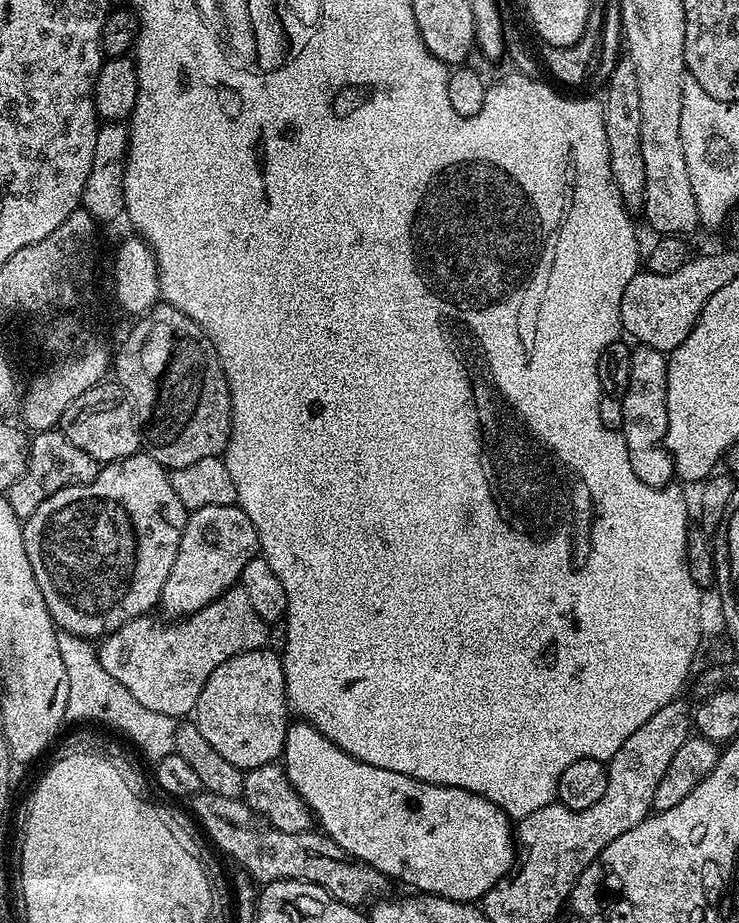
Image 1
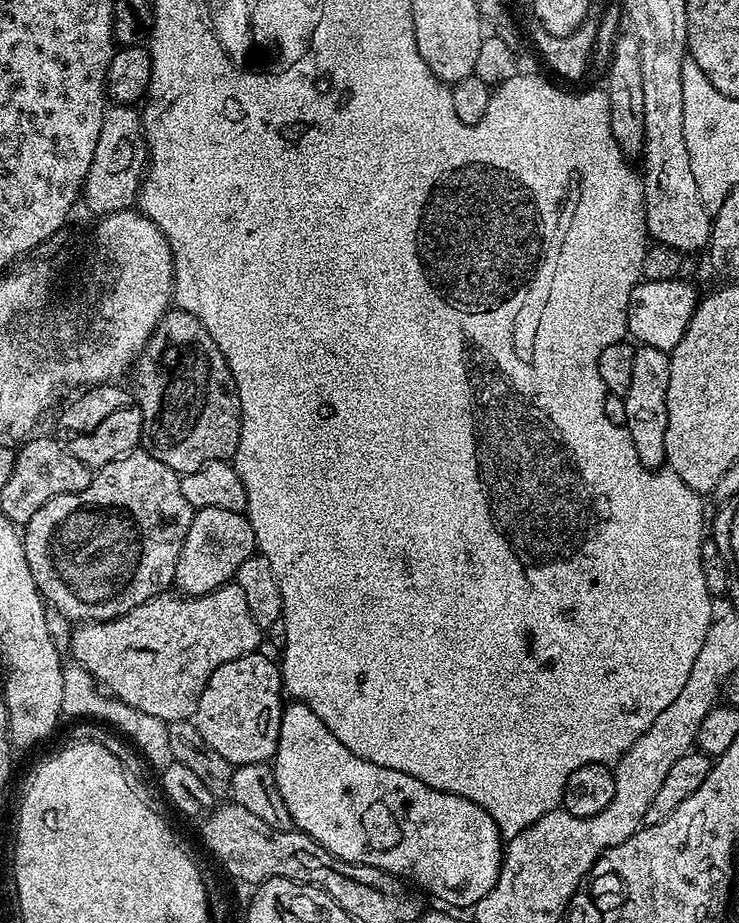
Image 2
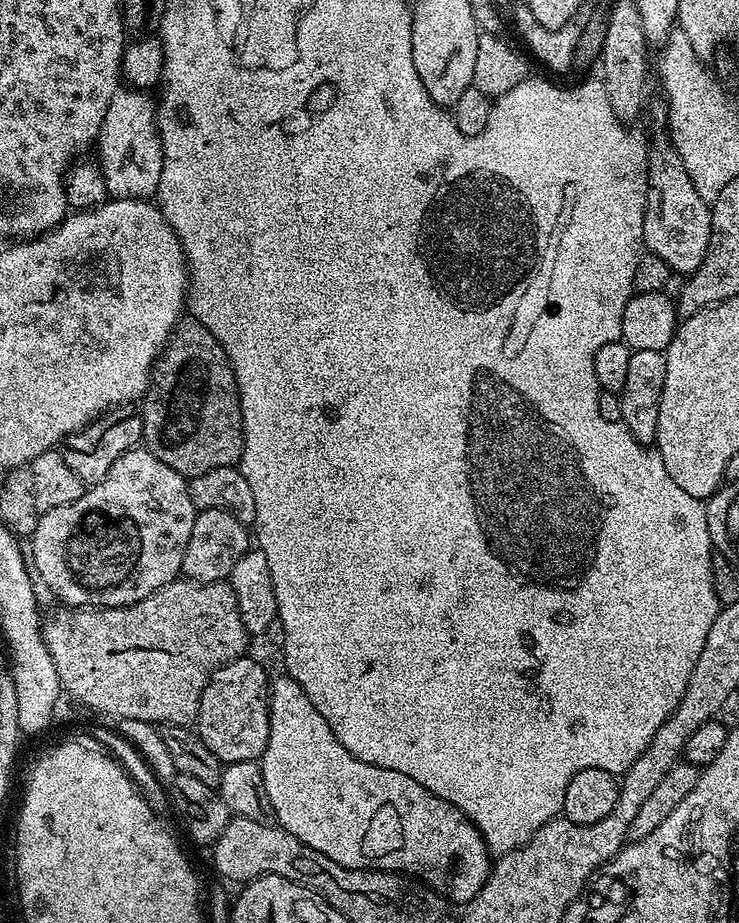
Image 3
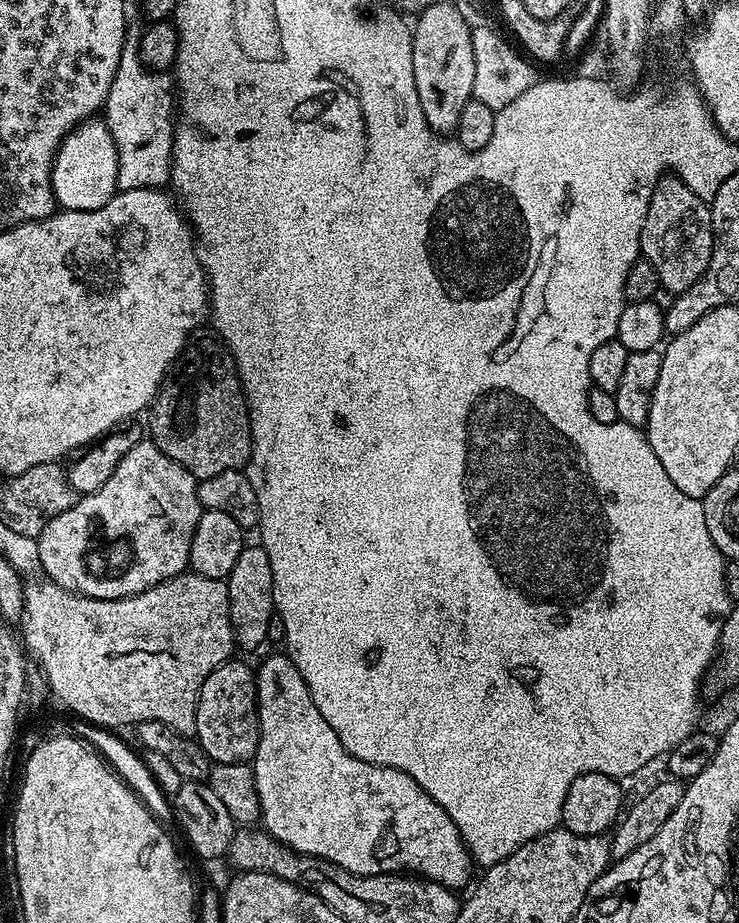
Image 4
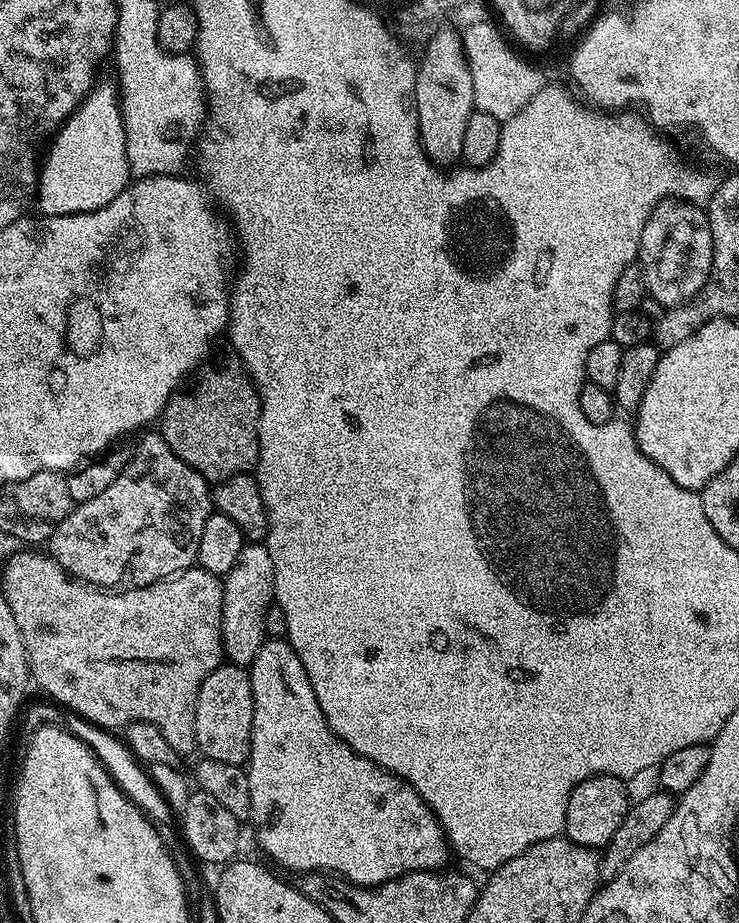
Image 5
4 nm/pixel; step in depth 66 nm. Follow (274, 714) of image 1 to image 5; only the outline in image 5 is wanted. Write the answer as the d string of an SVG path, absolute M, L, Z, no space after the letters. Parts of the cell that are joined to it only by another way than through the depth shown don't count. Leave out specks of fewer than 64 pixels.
M221 663L202 682L196 699L196 746L209 760L247 765L252 752L252 723L254 722L254 698L252 677L237 664Z

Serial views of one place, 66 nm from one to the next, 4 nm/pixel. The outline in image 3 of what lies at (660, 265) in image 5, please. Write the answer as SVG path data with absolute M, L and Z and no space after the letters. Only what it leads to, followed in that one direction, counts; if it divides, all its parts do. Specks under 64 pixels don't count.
M667 135L651 141L648 150L648 193L644 207L644 248L658 254L666 266L672 268L673 273L691 274L697 272L708 253L708 243L712 233L712 210L703 198L700 189L694 186L678 150L673 146Z

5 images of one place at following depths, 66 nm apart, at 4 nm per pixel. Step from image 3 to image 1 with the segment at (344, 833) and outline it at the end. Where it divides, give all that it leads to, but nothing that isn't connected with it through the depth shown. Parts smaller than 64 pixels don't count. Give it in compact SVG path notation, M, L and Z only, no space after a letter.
M292 722L288 725L288 733L284 739L284 750L282 753L282 767L284 773L290 778L294 790L306 802L306 806L311 810L315 823L319 831L325 836L329 836L347 856L360 860L363 864L369 864L374 870L378 870L383 876L387 876L389 881L396 882L401 880L404 884L409 884L409 889L415 890L420 894L430 896L441 896L447 900L457 900L460 904L469 902L483 901L484 895L490 891L493 886L507 876L512 868L514 859L514 824L509 820L508 815L494 802L474 794L470 790L462 790L454 786L438 786L437 784L427 784L421 780L410 778L406 774L394 774L394 770L382 770L382 766L370 766L358 758L343 752L334 742L327 740L323 734L318 731L313 724L307 722Z

